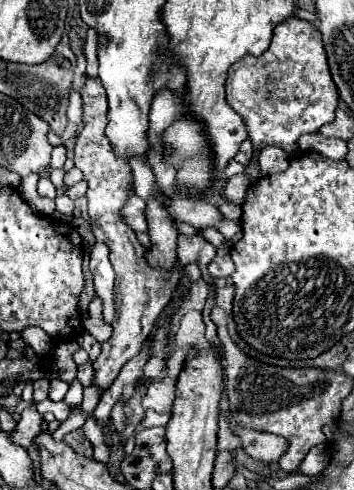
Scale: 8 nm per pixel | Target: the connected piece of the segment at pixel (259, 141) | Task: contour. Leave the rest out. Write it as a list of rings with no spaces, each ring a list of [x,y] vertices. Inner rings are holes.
[[[296,17],[280,23],[274,29],[270,47],[260,57],[244,57],[230,67],[226,99],[244,117],[254,151],[266,145],[278,145],[286,155],[294,155],[300,135],[316,133],[322,125],[334,121],[338,107],[338,91],[330,77],[316,25]]]

